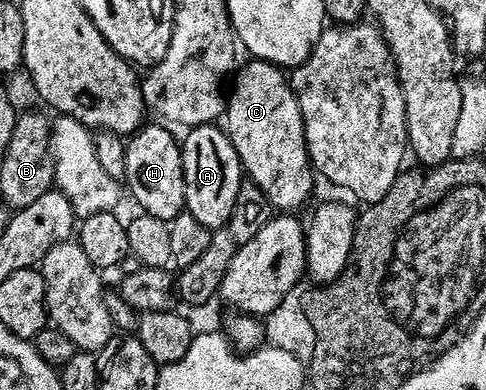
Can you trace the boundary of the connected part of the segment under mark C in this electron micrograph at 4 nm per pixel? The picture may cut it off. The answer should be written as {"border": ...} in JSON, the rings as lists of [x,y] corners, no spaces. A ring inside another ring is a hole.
{"border":[[[247,59],[242,65],[243,62],[234,74],[235,86],[232,89],[230,86],[229,89],[225,110],[225,132],[231,138],[250,184],[261,187],[261,191],[269,199],[272,210],[299,211],[295,209],[301,208],[311,197],[311,177],[313,178],[313,166],[310,157],[307,156],[301,107],[297,103],[295,92],[291,90],[288,74],[280,66],[258,59]]]}

